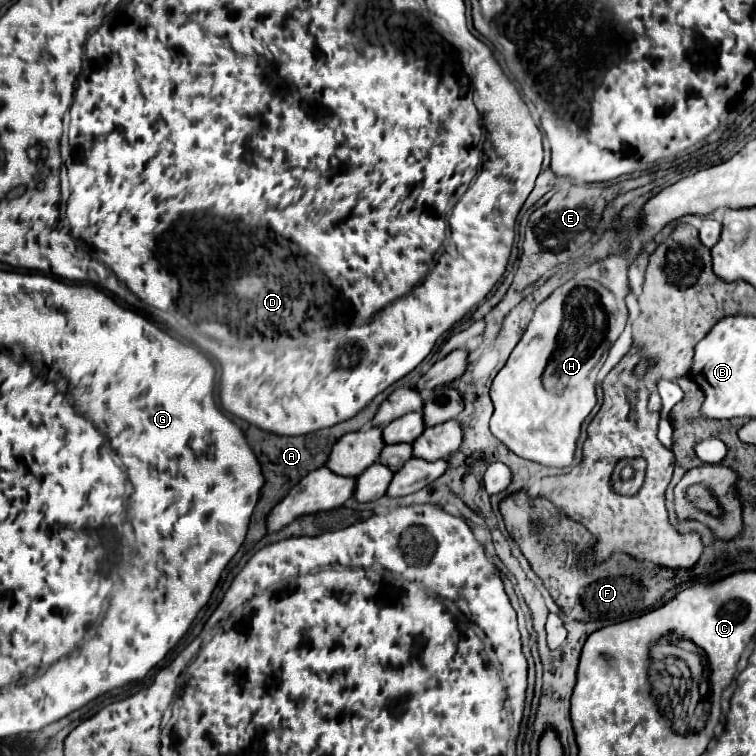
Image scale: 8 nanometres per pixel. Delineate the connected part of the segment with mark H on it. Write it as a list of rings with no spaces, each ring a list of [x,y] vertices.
[[[625,244],[621,250],[579,270],[575,278],[559,286],[549,298],[545,298],[537,306],[519,344],[515,346],[505,366],[495,376],[491,386],[491,400],[495,404],[495,412],[491,418],[491,432],[517,456],[547,466],[569,466],[573,462],[581,422],[589,416],[589,412],[597,404],[595,394],[597,372],[607,360],[609,348],[613,346],[613,342],[619,338],[619,334],[627,324],[625,296],[629,294],[629,266],[631,266],[631,252],[629,244]]]

